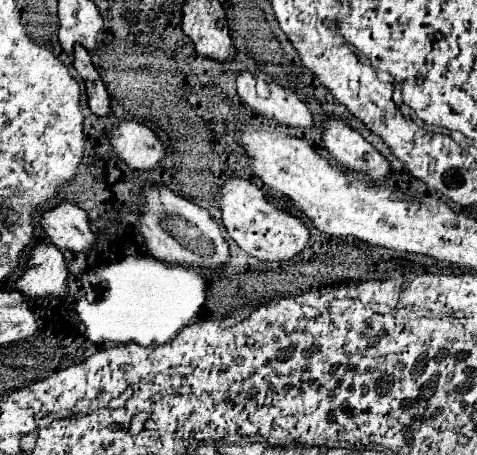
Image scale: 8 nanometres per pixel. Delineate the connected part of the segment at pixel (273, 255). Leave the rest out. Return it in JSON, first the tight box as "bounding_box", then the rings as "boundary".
{"bounding_box":[220,178,310,262],"boundary":[[[230,178],[222,186],[220,204],[222,204],[222,224],[230,232],[232,240],[236,240],[236,244],[242,250],[246,250],[248,254],[262,262],[292,260],[310,244],[310,228],[304,222],[304,218],[268,202],[262,190],[248,180]]]}

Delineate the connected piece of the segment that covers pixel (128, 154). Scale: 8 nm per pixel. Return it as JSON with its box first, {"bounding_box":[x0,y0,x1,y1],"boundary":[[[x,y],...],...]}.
{"bounding_box":[110,122,166,170],"boundary":[[[122,122],[110,134],[116,154],[132,168],[156,170],[166,158],[166,144],[144,124]]]}

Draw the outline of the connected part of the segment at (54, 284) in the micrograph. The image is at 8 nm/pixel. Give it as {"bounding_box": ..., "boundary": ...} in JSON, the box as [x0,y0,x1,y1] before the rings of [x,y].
{"bounding_box":[16,244,68,298],"boundary":[[[38,244],[28,258],[24,274],[16,280],[16,286],[30,298],[66,298],[68,268],[62,252],[52,244]]]}

